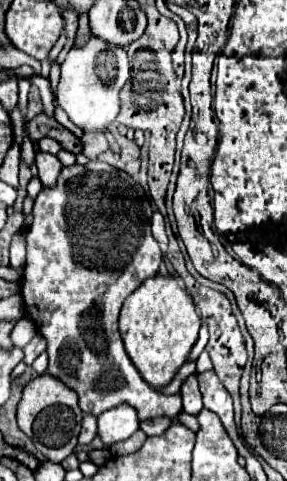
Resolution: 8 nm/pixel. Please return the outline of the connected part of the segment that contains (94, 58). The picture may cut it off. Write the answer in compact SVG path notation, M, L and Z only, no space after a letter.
M92 36L80 46L74 44L62 62L62 74L58 84L58 106L68 114L68 118L82 130L104 130L120 110L120 90L130 78L130 62L122 46L104 44L98 36Z

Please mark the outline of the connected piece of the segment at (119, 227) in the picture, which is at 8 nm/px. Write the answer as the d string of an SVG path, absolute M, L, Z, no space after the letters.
M88 162L86 166L64 168L54 188L44 188L34 200L34 222L28 230L28 254L20 280L20 294L24 300L24 316L28 316L38 332L48 342L48 372L66 382L80 396L80 408L86 414L102 414L120 404L136 408L140 420L166 416L172 418L180 412L180 396L166 396L152 390L134 364L130 362L122 336L118 332L118 314L124 300L146 280L158 274L162 262L160 244L150 232L152 206L142 186L126 172L104 164Z

